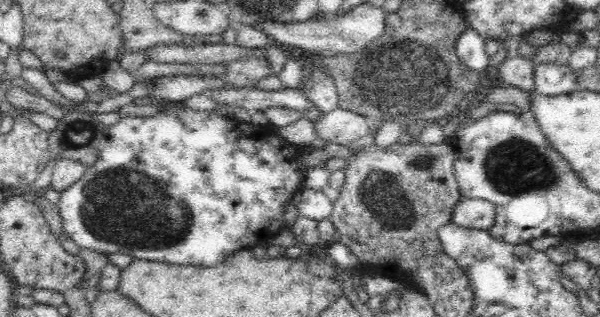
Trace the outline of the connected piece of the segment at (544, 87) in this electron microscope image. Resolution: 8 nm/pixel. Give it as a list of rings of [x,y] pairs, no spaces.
[[[539,62],[534,68],[534,89],[545,96],[559,96],[576,90],[577,82],[570,66]]]

